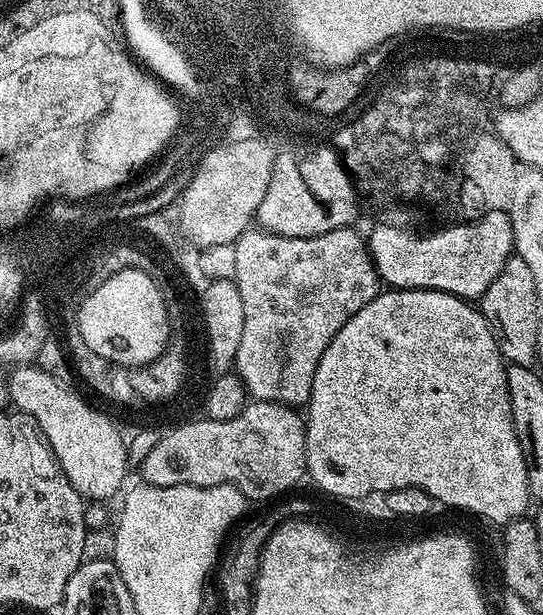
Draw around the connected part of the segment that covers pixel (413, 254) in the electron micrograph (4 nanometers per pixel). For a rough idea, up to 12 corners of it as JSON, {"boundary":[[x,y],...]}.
{"boundary":[[506,214],[413,236],[367,233],[389,289],[476,302],[514,255]]}

